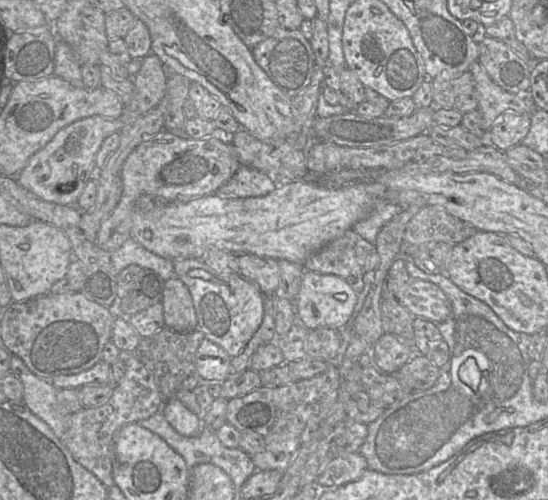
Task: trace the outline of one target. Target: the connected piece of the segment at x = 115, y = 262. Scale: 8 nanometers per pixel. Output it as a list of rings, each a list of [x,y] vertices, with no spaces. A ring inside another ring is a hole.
[[[133,237],[127,239],[119,249],[111,252],[110,258],[116,275],[129,265],[138,265],[157,273],[164,280],[176,278],[173,261],[150,252]]]

